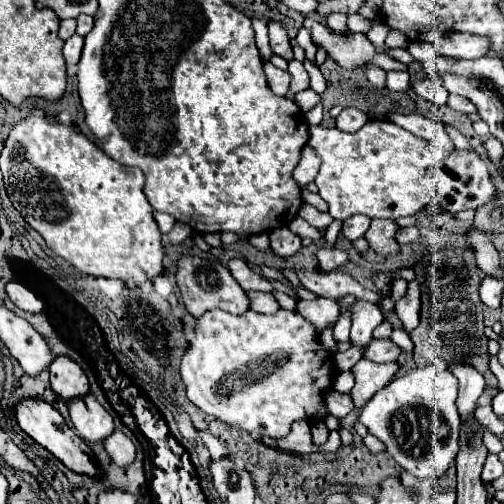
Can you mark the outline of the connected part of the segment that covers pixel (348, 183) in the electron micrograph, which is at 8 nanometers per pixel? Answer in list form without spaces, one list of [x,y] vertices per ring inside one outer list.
[[[370,119],[360,131],[356,133],[346,133],[340,129],[326,129],[322,125],[310,127],[308,129],[310,139],[308,145],[312,145],[318,155],[322,157],[322,167],[316,177],[316,185],[320,189],[320,197],[328,203],[330,215],[338,221],[344,221],[356,213],[368,215],[370,219],[382,217],[382,219],[398,219],[404,215],[412,215],[420,211],[422,207],[433,206],[444,195],[442,187],[451,185],[451,176],[446,167],[438,166],[436,169],[432,166],[432,145],[426,139],[420,139],[406,129],[398,127],[392,121],[386,119]]]

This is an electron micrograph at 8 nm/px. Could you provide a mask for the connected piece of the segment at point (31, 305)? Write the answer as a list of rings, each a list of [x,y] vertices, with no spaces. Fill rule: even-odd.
[[[8,283],[6,291],[8,291],[10,301],[16,307],[20,307],[20,309],[24,309],[28,313],[40,313],[40,311],[44,311],[44,303],[26,285],[22,285],[22,283]]]

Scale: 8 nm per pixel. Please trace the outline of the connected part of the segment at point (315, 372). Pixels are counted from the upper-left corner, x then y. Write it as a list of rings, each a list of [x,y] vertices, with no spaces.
[[[278,309],[272,315],[246,311],[244,315],[228,315],[224,311],[206,311],[196,319],[194,339],[184,349],[180,361],[180,375],[186,385],[188,399],[204,413],[220,419],[222,423],[250,433],[256,441],[262,437],[282,439],[290,433],[292,423],[306,419],[318,423],[330,417],[326,395],[334,385],[338,367],[330,351],[322,345],[316,327],[298,311]]]

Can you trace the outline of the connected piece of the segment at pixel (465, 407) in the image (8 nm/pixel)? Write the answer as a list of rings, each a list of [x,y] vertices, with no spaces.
[[[446,363],[448,369],[452,371],[452,375],[456,375],[456,379],[460,381],[460,395],[458,395],[458,411],[460,417],[470,417],[472,411],[478,407],[478,399],[484,391],[484,377],[468,363]]]

